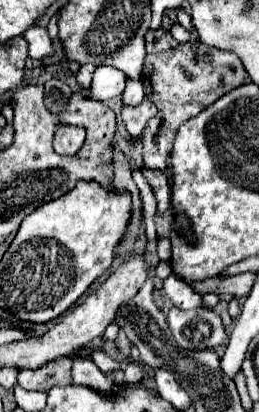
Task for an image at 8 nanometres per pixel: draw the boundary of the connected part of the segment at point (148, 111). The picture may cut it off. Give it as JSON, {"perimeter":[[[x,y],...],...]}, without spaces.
{"perimeter":[[[145,97],[139,107],[123,107],[121,117],[131,137],[141,137],[147,121],[157,115],[157,107]]]}

